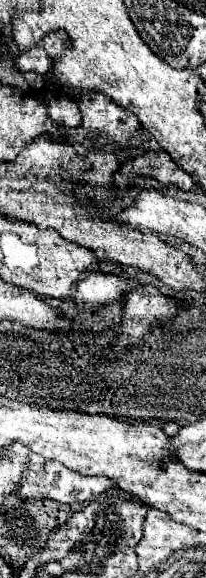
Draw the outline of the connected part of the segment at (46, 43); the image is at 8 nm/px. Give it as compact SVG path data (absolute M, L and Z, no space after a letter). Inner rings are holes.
M62 31L50 33L50 37L46 35L46 37L38 43L38 47L46 49L52 59L58 57L58 55L62 55L62 53L66 51L66 45L68 45L68 37L66 37L66 33L62 33Z

